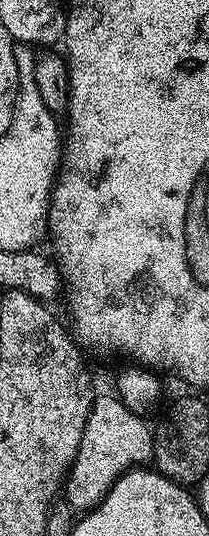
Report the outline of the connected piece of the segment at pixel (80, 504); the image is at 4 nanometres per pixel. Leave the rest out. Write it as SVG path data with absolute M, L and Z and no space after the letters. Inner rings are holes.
M115 394L96 395L89 418L85 422L85 430L81 434L81 446L75 461L71 463L71 471L67 473L65 481L65 499L68 506L79 514L86 514L97 507L109 489L132 468L147 466L152 463L154 454L154 435L152 425L147 425L144 417L134 412L122 403Z

